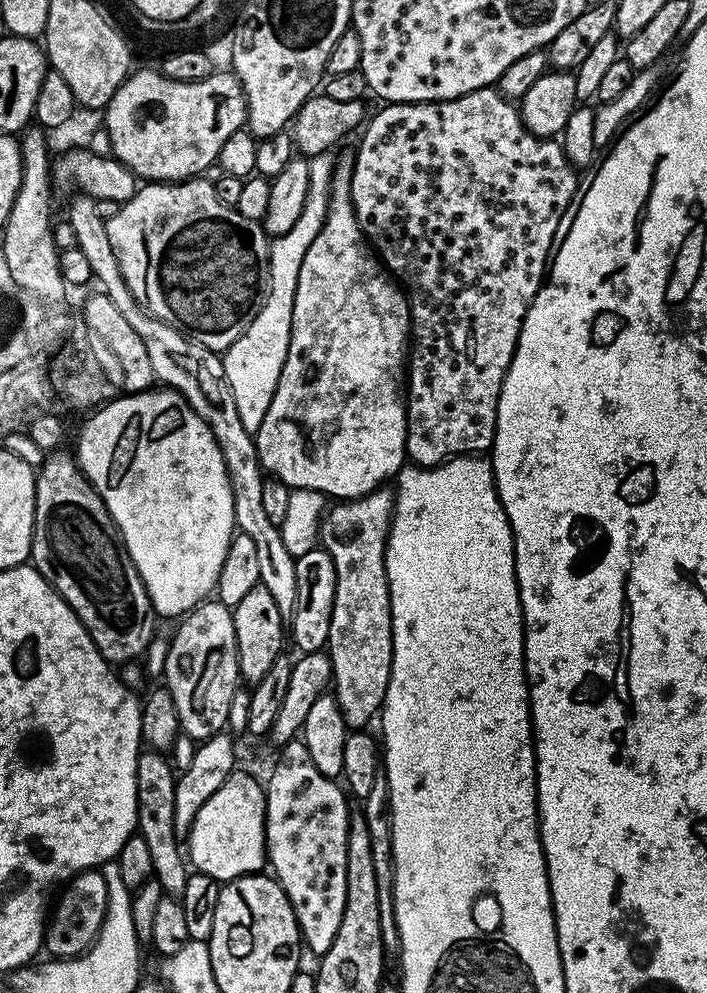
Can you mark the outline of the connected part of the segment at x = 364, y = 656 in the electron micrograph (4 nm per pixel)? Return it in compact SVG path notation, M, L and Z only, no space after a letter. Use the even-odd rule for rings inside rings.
M381 486L354 500L336 502L325 511L318 529L318 540L324 551L330 554L336 571L334 606L330 614L330 634L326 653L332 662L331 683L334 695L342 710L345 725L352 730L364 730L368 723L377 719L384 707L386 690L392 669L392 603L388 589L388 575L384 551L388 545L388 528L392 524L394 492L391 487Z

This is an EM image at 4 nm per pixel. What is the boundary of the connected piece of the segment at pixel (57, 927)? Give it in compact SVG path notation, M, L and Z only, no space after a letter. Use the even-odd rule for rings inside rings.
M100 870L80 872L72 877L63 891L59 893L60 901L58 896L51 909L50 919L44 929L42 948L45 953L48 951L49 957L57 960L72 960L75 956L81 956L83 952L87 952L89 946L96 941L97 934L100 933L100 927L106 918L108 901L106 878ZM64 890L65 892L62 893Z

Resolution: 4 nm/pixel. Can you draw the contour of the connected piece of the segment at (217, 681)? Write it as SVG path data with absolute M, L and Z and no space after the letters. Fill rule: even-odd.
M209 598L177 624L180 625L176 633L170 636L162 684L170 698L174 698L181 733L195 742L203 742L225 731L230 700L241 683L232 609L220 600Z

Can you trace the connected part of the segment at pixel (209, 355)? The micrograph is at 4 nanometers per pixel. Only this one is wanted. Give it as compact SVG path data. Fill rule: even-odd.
M76 194L72 205L68 208L66 223L74 230L76 247L86 254L86 262L90 262L93 277L102 287L103 295L114 302L114 307L121 312L122 318L134 326L134 332L142 338L146 345L146 354L150 354L150 366L153 377L161 385L173 392L179 392L182 398L210 426L214 434L214 442L218 442L218 450L222 450L222 458L226 462L226 474L230 478L230 490L234 494L234 514L237 529L250 534L258 553L258 574L260 583L274 597L280 613L288 618L294 610L294 598L298 598L298 574L296 573L296 557L286 550L286 542L282 542L279 527L270 522L266 509L262 506L262 486L265 477L262 475L258 450L253 433L242 426L242 418L238 418L238 409L234 407L234 394L230 394L230 382L226 382L226 370L223 359L206 346L194 342L189 336L178 331L174 326L162 322L150 315L130 294L126 282L122 278L122 270L118 258L114 254L114 246L110 246L110 238L106 234L106 221L98 218L94 210L95 199L83 194Z

